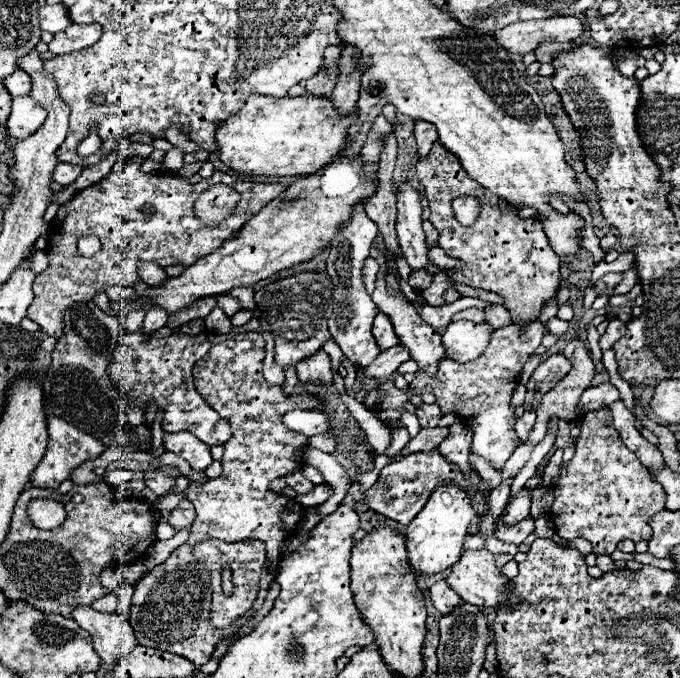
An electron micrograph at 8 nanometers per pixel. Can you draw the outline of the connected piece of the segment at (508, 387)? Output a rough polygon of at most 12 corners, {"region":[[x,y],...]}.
{"region":[[541,322],[491,334],[471,362],[427,380],[441,414],[473,430],[471,452],[501,470],[519,444],[511,394]]}

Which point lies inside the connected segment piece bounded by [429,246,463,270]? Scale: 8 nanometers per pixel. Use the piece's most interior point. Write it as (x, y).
(438, 257)

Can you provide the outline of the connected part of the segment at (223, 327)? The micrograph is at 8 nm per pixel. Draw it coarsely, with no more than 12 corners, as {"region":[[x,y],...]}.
{"region":[[219,306],[205,318],[207,330],[227,334],[231,322]]}

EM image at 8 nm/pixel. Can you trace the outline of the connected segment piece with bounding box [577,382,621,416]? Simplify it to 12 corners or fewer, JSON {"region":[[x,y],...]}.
{"region":[[611,382],[587,388],[577,415],[617,402],[619,390]]}

